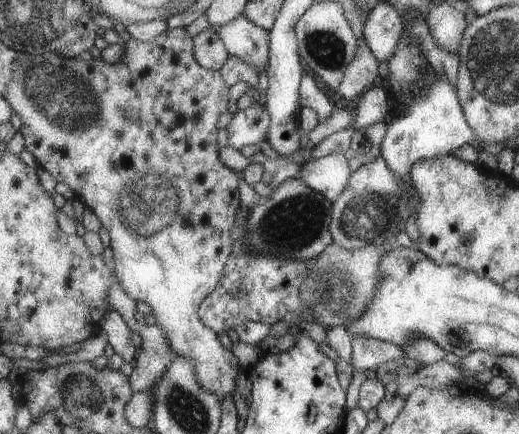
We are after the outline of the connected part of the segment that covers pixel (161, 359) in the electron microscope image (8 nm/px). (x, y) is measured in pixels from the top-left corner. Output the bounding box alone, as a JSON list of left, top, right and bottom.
[130,325,174,392]

